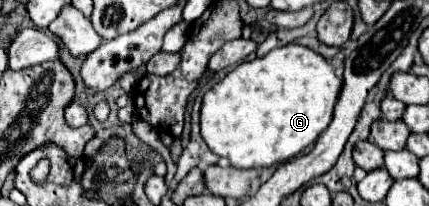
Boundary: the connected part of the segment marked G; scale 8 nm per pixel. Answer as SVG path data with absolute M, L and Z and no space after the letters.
M296 43L272 49L260 59L240 63L210 91L206 91L200 109L202 139L212 153L226 157L230 165L238 169L260 169L284 163L314 143L318 135L330 125L340 87L342 79L334 73L332 65L312 49Z

